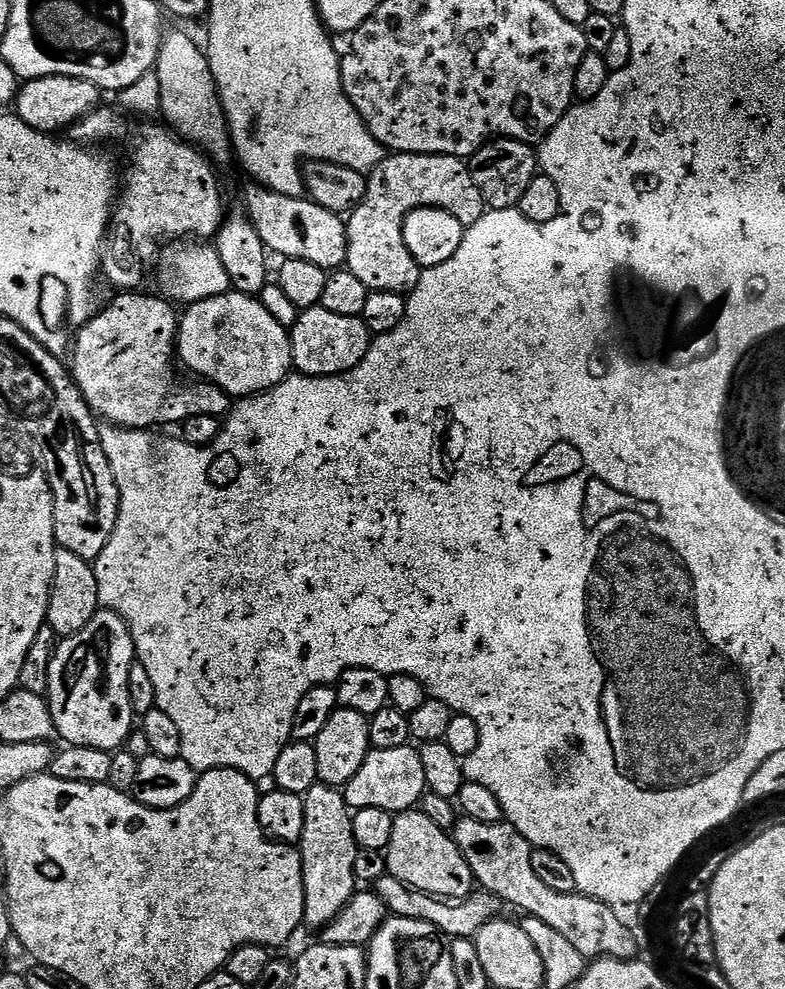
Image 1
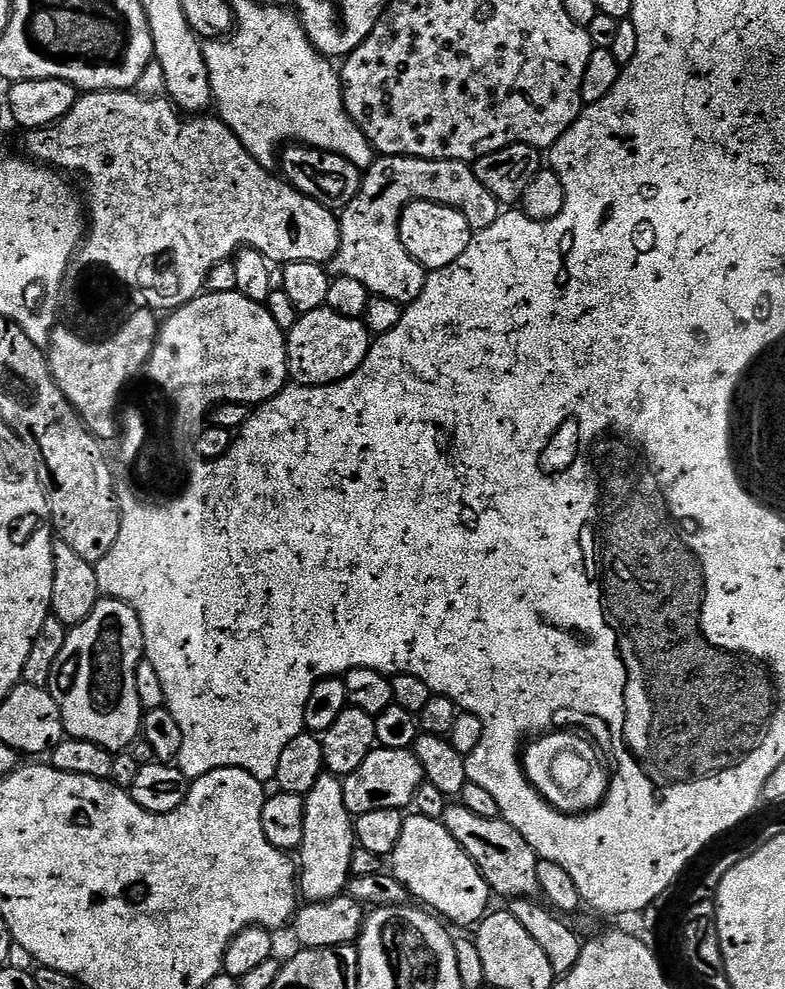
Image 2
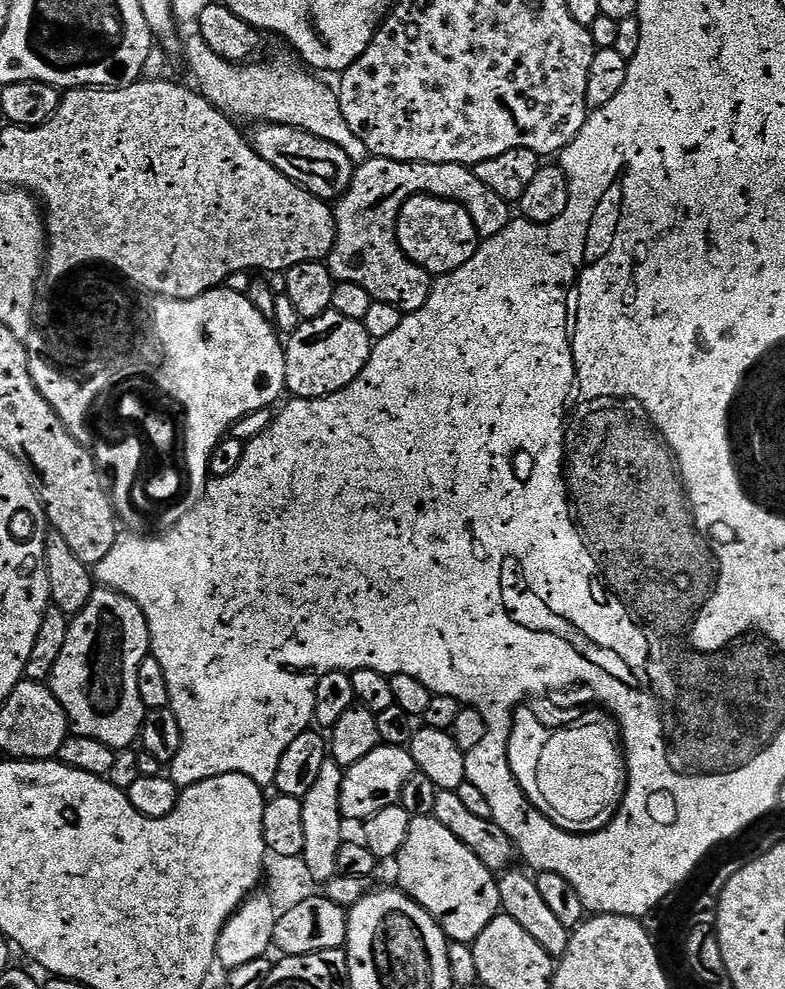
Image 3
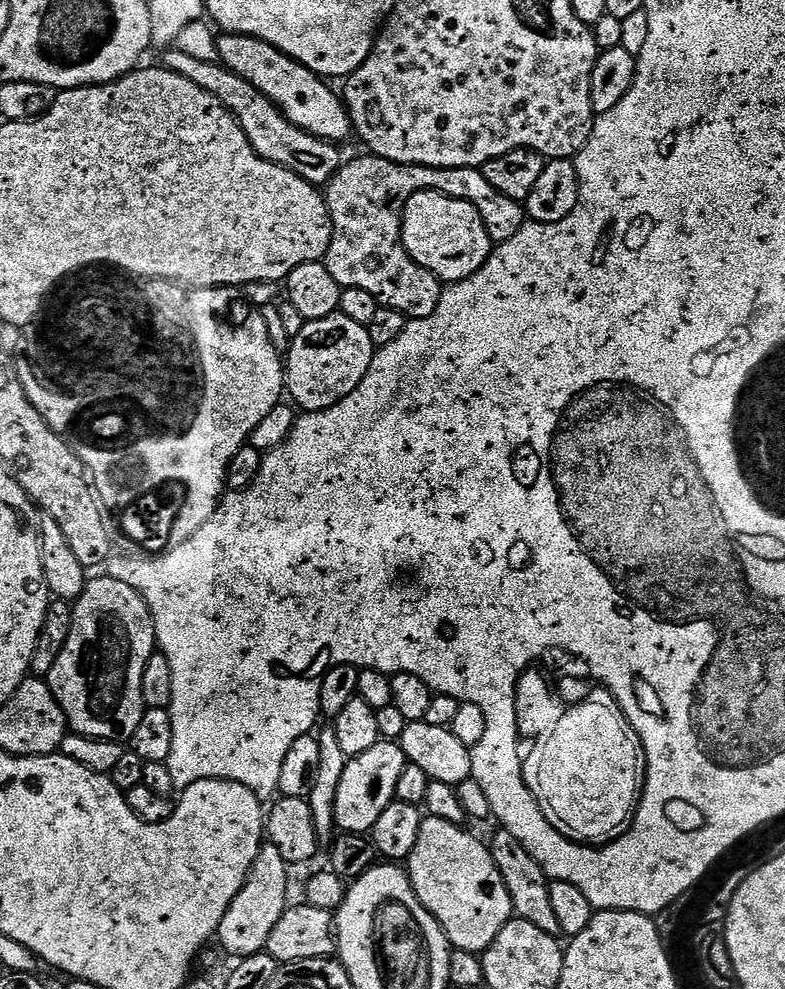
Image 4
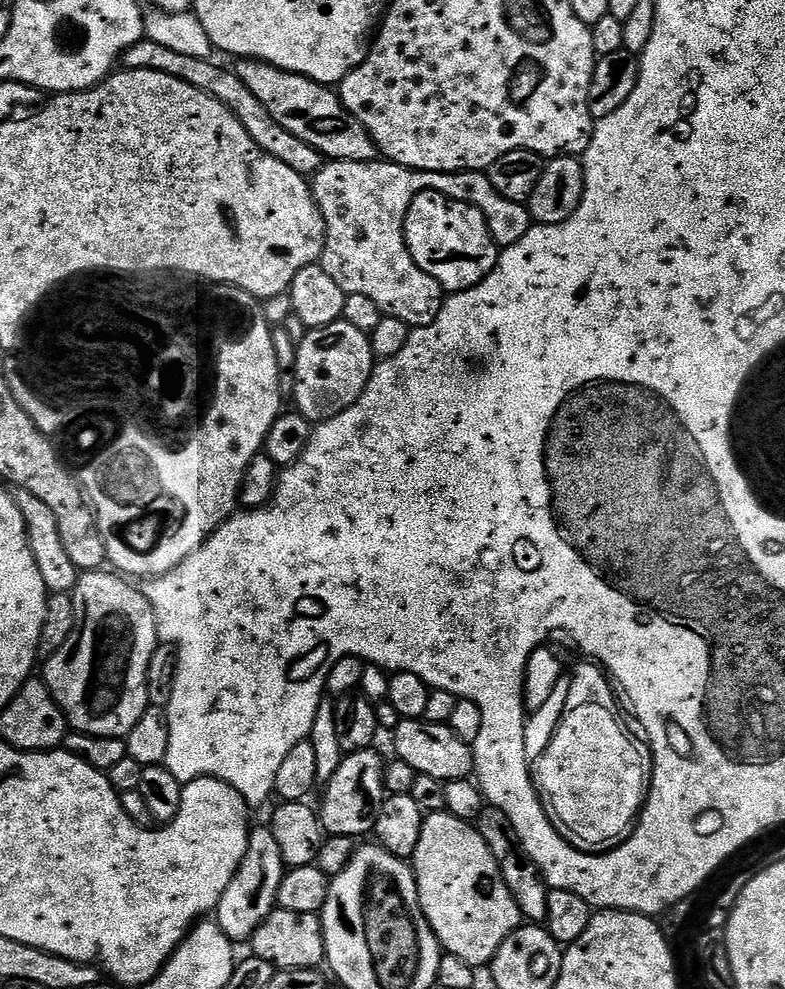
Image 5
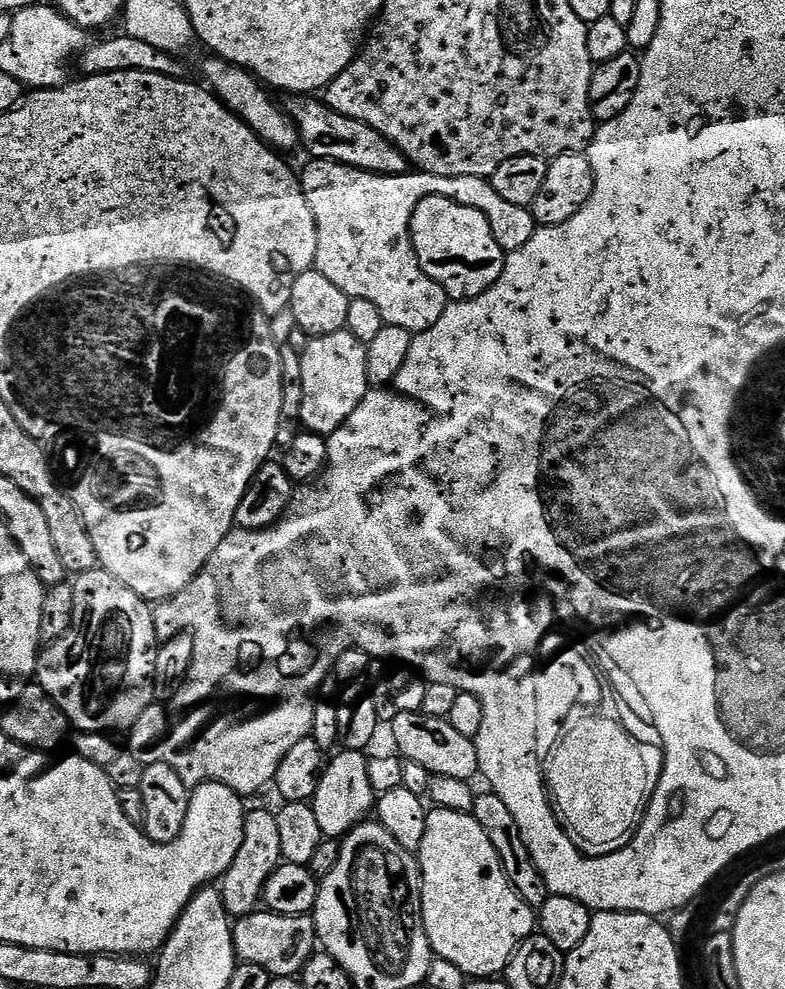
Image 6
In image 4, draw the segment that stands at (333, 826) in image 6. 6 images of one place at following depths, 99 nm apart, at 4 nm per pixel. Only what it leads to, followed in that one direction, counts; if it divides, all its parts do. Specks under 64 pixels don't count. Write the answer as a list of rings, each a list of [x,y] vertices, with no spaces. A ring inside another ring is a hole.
[[[378,742],[374,746],[370,746],[370,750],[366,750],[366,754],[351,757],[345,763],[336,787],[335,827],[341,833],[371,833],[374,822],[378,820],[378,814],[382,814],[382,810],[386,810],[386,806],[392,803],[396,795],[396,783],[405,766],[404,751],[396,742]]]

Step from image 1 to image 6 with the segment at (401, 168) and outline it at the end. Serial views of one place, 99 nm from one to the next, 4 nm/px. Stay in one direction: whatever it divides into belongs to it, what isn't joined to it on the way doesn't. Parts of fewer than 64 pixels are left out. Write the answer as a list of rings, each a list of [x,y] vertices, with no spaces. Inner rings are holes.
[[[312,158],[307,162],[309,164],[305,166],[304,173],[302,171],[299,173],[298,179],[300,181],[300,188],[304,191],[306,202],[310,206],[310,214],[314,214],[314,222],[316,223],[318,250],[316,251],[315,271],[326,274],[326,278],[330,278],[330,282],[334,282],[334,286],[338,286],[338,290],[345,292],[351,299],[366,298],[366,302],[374,302],[374,306],[378,306],[378,314],[382,314],[385,324],[402,326],[402,330],[413,334],[430,330],[430,326],[434,326],[434,322],[438,322],[438,318],[442,318],[442,314],[447,310],[450,303],[448,295],[437,289],[436,283],[428,277],[426,270],[422,270],[422,266],[414,254],[410,222],[412,221],[414,210],[418,206],[418,202],[422,202],[422,198],[426,198],[427,196],[445,196],[459,204],[469,204],[474,210],[482,210],[482,214],[486,214],[486,218],[494,230],[494,238],[498,238],[498,246],[502,246],[505,253],[510,253],[522,246],[526,246],[526,242],[530,242],[530,238],[534,238],[538,227],[536,219],[532,217],[531,208],[514,206],[514,202],[506,202],[506,198],[501,198],[498,195],[498,190],[494,190],[491,179],[483,176],[435,176],[429,172],[421,172],[419,170],[409,170],[400,176],[379,176],[376,172],[363,172],[360,168],[351,168],[349,164],[339,164],[333,160]]]

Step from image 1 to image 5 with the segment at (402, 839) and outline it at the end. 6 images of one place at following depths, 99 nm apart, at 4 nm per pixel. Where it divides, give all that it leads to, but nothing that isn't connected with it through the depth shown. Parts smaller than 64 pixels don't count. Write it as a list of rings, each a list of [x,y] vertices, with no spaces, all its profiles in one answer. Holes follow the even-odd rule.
[[[429,811],[424,817],[422,835],[418,837],[418,850],[414,850],[410,863],[416,875],[420,909],[441,949],[462,958],[462,962],[477,970],[483,969],[483,964],[484,967],[491,965],[494,954],[498,954],[498,946],[502,946],[502,942],[506,942],[506,938],[521,927],[522,917],[518,902],[514,902],[480,829],[453,816],[451,811]]]

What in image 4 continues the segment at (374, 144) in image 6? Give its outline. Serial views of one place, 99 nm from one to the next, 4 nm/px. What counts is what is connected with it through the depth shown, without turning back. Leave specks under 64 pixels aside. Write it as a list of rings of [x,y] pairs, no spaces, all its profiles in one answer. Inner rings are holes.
[[[224,34],[216,40],[216,54],[219,63],[238,78],[250,82],[269,103],[279,109],[282,116],[294,126],[316,136],[320,140],[341,142],[353,135],[352,117],[348,114],[345,101],[327,88],[325,81],[309,68],[283,56],[275,48],[268,47],[251,36]]]

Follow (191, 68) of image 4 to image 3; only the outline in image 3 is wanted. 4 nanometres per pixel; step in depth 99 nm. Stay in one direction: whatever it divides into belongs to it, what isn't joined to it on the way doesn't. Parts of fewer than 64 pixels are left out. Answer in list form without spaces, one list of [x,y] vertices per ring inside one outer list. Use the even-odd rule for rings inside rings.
[[[262,124],[255,130],[256,153],[270,162],[274,170],[286,174],[286,178],[305,188],[311,196],[317,196],[325,202],[335,202],[346,194],[357,169],[346,150],[334,146],[334,142],[326,142],[326,138],[318,138],[300,128],[285,124]]]

